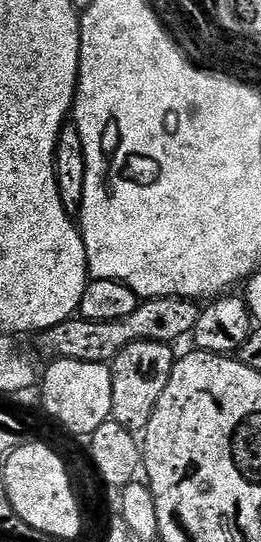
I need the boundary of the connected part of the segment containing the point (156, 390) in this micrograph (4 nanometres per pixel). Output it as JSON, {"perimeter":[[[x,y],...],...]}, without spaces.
{"perimeter":[[[139,340],[126,346],[126,350],[122,350],[114,357],[110,365],[114,386],[111,420],[118,422],[118,426],[126,426],[126,430],[134,434],[143,433],[144,427],[150,422],[150,414],[154,414],[154,406],[158,406],[158,398],[162,398],[162,390],[166,390],[166,382],[170,382],[172,368],[178,359],[177,353],[172,353],[172,350],[174,350],[172,344]]]}

